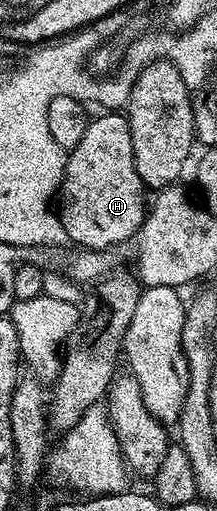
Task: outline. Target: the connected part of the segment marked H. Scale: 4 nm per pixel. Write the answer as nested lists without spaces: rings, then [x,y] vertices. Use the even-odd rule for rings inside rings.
[[[107,112],[104,116],[88,119],[85,135],[75,148],[67,152],[67,165],[63,171],[61,200],[63,212],[61,219],[68,241],[83,250],[111,250],[114,244],[123,244],[132,239],[143,224],[145,203],[143,204],[145,185],[137,174],[133,162],[133,138],[129,130],[126,115]]]

